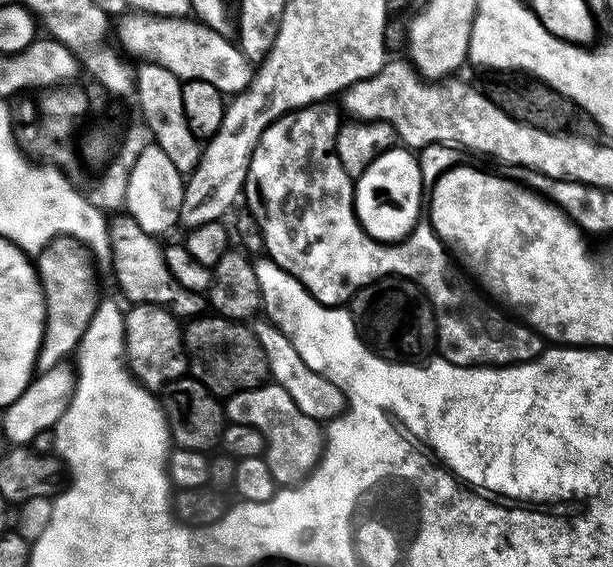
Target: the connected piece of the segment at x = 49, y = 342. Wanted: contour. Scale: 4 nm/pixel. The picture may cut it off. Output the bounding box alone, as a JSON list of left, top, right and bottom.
[38,237,102,373]

